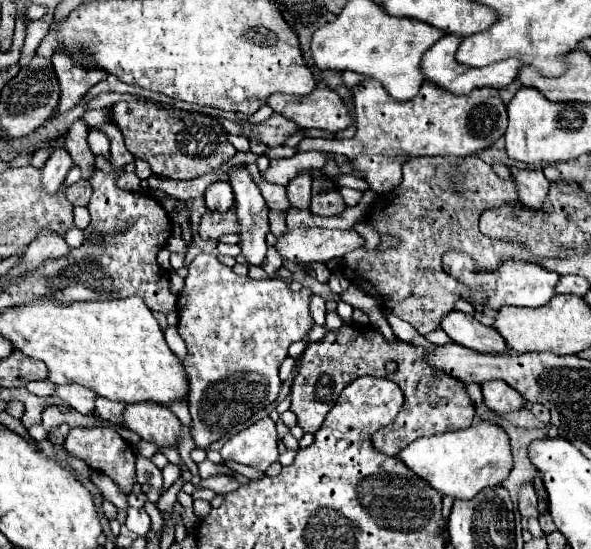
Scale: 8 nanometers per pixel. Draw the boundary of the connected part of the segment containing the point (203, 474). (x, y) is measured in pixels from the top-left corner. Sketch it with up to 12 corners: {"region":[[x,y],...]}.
{"region":[[206,459],[198,465],[202,479],[222,474],[232,476],[234,471],[223,463]]}

